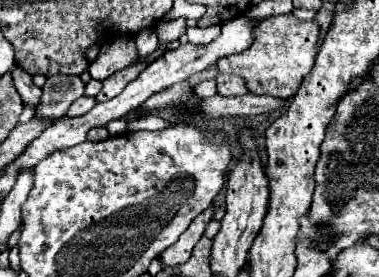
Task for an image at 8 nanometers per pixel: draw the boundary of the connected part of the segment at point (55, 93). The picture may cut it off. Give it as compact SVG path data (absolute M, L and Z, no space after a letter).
M50 76L42 86L42 108L36 112L36 116L62 118L68 112L70 104L84 94L84 88L86 84L78 76Z

